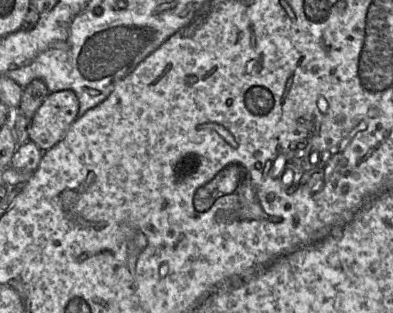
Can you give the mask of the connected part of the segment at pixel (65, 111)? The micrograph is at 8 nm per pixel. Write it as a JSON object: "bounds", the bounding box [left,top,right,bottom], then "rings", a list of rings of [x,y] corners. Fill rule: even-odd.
{"bounds":[28,89,79,151],"rings":[[[69,89],[51,92],[36,110],[28,127],[29,140],[42,151],[59,142],[77,119],[79,100]]]}

